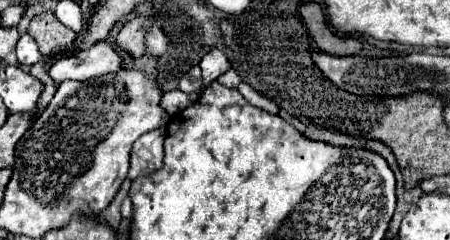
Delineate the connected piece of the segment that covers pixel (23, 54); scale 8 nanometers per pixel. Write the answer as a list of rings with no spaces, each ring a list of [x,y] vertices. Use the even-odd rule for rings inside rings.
[[[28,34],[20,36],[20,40],[16,44],[16,56],[18,56],[18,62],[24,66],[32,66],[42,58],[38,52],[38,44]]]

